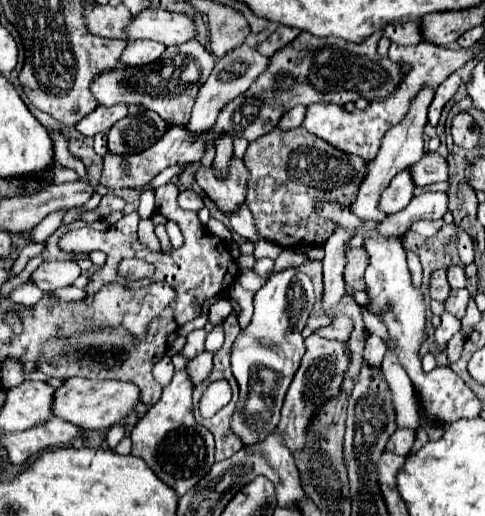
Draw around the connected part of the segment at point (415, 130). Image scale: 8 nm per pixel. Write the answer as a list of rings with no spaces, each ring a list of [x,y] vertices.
[[[424,84],[420,88],[420,92],[414,96],[412,104],[410,104],[410,110],[408,114],[404,116],[404,120],[400,122],[400,126],[394,126],[390,130],[390,134],[384,136],[384,142],[380,146],[380,152],[378,156],[368,164],[368,178],[362,182],[360,186],[360,192],[358,192],[358,198],[352,206],[352,212],[362,220],[362,222],[380,222],[380,218],[384,218],[384,214],[380,214],[380,210],[376,210],[376,202],[380,200],[380,192],[392,182],[392,178],[406,170],[408,166],[412,166],[414,162],[418,162],[422,156],[424,156],[424,142],[422,142],[422,130],[426,126],[426,112],[428,112],[428,106],[434,98],[434,92],[436,88]]]

